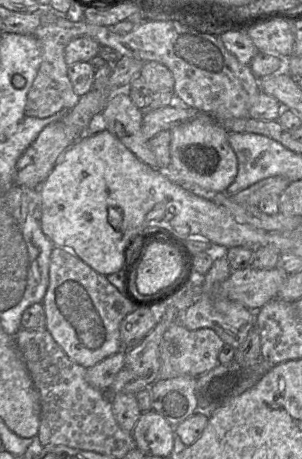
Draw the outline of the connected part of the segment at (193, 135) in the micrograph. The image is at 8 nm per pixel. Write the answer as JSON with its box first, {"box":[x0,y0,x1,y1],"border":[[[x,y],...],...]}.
{"box":[159,113,238,192],"border":[[[198,113],[190,120],[172,128],[170,132],[171,163],[159,171],[178,185],[179,180],[184,180],[207,191],[225,192],[238,172],[237,156],[229,144],[228,131],[212,116]]]}

